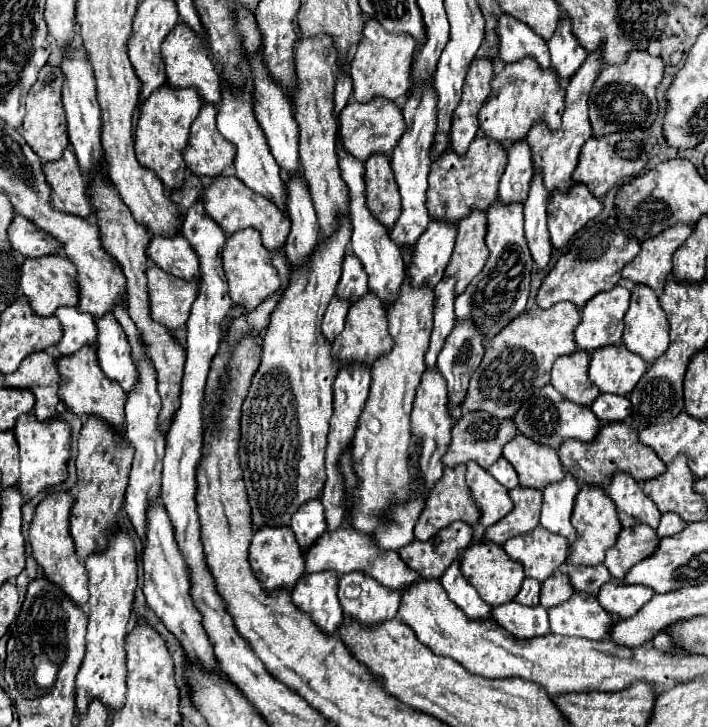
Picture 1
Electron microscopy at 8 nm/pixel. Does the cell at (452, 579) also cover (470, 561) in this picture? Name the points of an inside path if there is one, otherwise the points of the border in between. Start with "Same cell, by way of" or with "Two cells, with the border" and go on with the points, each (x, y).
Two cells, with the border (459, 558), (460, 569), (466, 581), (492, 607)

